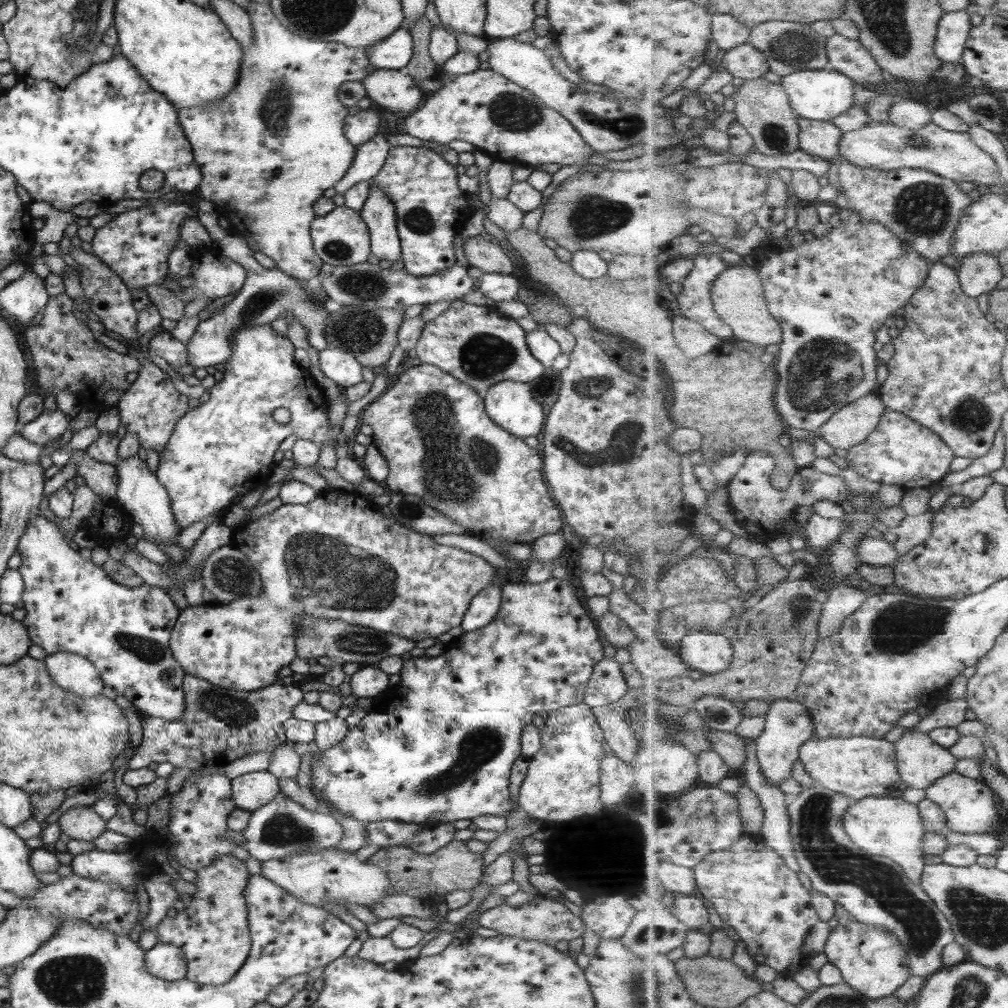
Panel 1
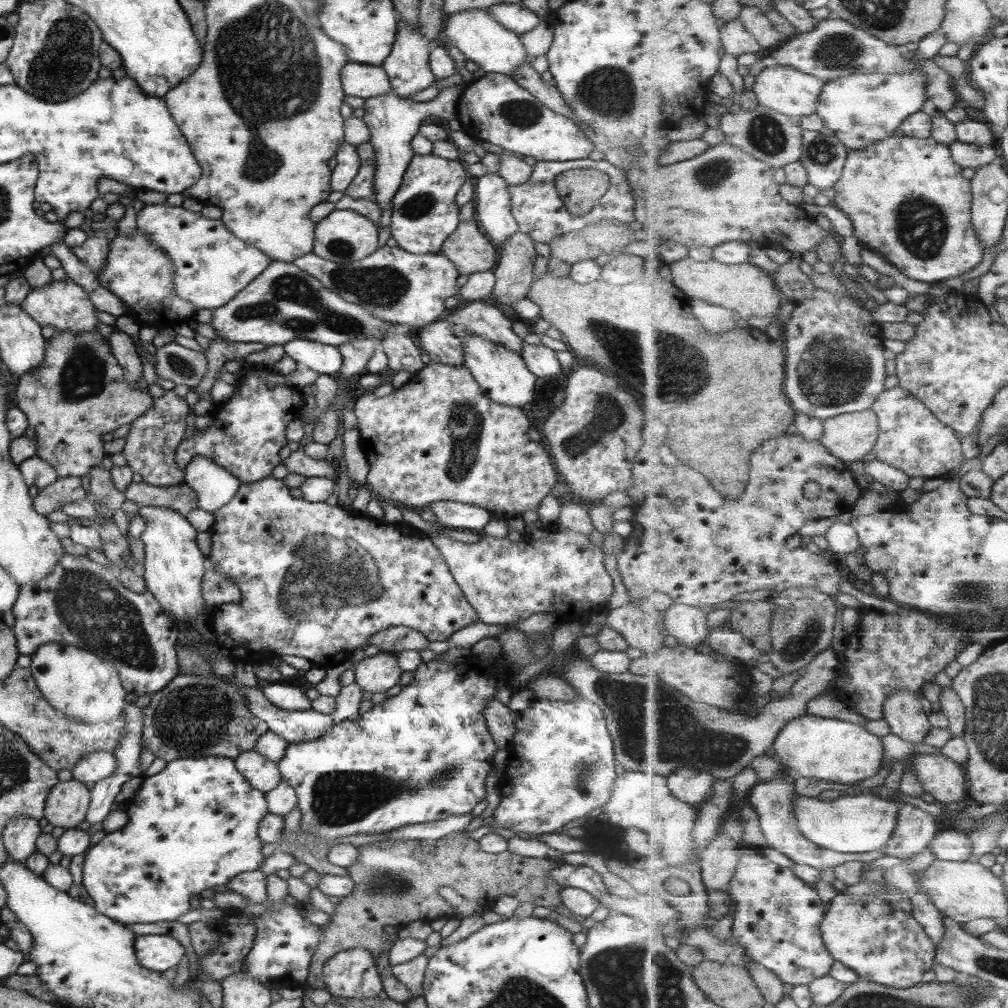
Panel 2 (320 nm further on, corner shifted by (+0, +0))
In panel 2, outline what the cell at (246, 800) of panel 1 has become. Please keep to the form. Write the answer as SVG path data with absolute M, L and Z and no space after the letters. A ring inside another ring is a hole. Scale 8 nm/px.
M253 749L240 752L234 765L250 786L262 793L273 790L281 781L277 765Z

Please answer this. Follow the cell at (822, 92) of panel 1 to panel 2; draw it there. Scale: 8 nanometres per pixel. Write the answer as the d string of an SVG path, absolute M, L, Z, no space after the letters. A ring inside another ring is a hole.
M769 65L765 67L754 80L752 90L757 95L759 105L763 105L777 112L794 118L809 116L817 110L820 96L827 81L821 80L808 73L803 73L793 67Z

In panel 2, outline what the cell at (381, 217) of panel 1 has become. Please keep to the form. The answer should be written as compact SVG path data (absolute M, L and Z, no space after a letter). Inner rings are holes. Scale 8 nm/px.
M461 81L453 87L434 90L433 96L429 100L404 99L393 94L390 90L379 96L369 97L363 102L363 115L360 118L367 127L369 133L369 144L373 147L376 160L376 167L373 175L373 198L372 201L380 208L383 204L390 204L393 193L401 184L405 167L409 159L413 156L410 147L410 140L417 134L419 125L427 120L430 115L436 115L445 120L456 118L456 105L459 97L466 89L467 83Z

